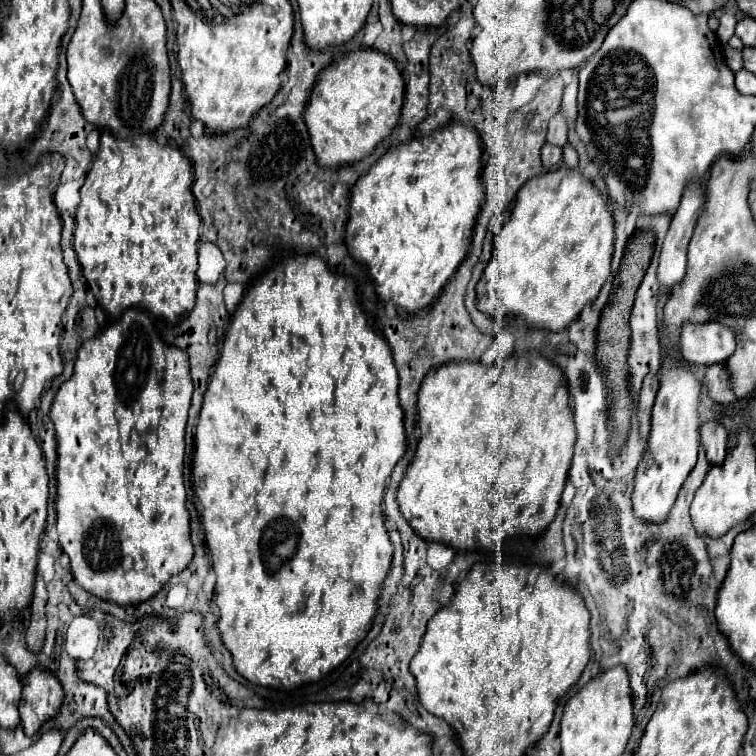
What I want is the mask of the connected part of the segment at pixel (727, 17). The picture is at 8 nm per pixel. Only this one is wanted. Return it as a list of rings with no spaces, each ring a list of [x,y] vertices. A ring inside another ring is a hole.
[[[725,12],[719,18],[719,28],[717,28],[717,36],[719,40],[725,44],[733,34],[735,34],[735,24],[737,24],[737,16],[733,12]]]

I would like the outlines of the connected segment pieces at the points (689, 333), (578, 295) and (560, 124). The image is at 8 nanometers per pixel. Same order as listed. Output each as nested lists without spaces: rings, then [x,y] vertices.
[[[685,322],[681,326],[679,350],[689,364],[723,364],[735,352],[735,334],[719,322]]]
[[[559,168],[535,176],[517,192],[511,218],[495,236],[493,256],[477,284],[477,308],[495,320],[505,316],[523,318],[529,328],[563,330],[579,318],[583,306],[591,304],[605,284],[613,254],[613,214],[609,202],[593,182],[587,182],[575,168]]]
[[[555,114],[549,122],[549,130],[547,130],[547,142],[553,146],[563,148],[567,144],[567,124],[561,118],[561,114]]]

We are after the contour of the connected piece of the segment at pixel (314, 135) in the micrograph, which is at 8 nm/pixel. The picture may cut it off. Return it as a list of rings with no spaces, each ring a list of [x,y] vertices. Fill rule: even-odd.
[[[373,48],[367,52],[349,52],[339,64],[327,66],[315,84],[311,102],[303,114],[317,162],[331,168],[367,158],[397,126],[403,106],[403,90],[403,74],[395,60]]]

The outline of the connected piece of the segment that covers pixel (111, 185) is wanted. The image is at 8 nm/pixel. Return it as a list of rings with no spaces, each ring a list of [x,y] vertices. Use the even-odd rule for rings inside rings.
[[[101,134],[101,148],[81,186],[73,248],[89,290],[113,318],[127,308],[145,308],[179,324],[195,306],[201,220],[191,184],[191,162],[179,148],[159,146],[149,134],[124,139]]]

